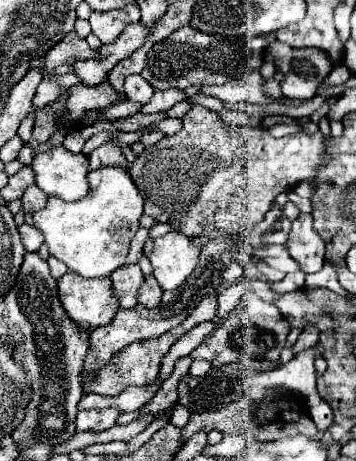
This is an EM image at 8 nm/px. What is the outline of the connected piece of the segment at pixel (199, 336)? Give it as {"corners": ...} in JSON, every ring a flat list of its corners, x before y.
{"corners":[[204,321,204,323,200,323,200,325,196,325,194,329,190,329,182,339,178,339,172,347,170,347,170,351,164,355,164,359,162,359,162,367,160,367,160,381,164,381,170,373,172,373,172,367,174,367,174,363,180,359,180,357,186,357,186,355,190,355,190,351,210,333,214,329,214,323,212,321]]}

